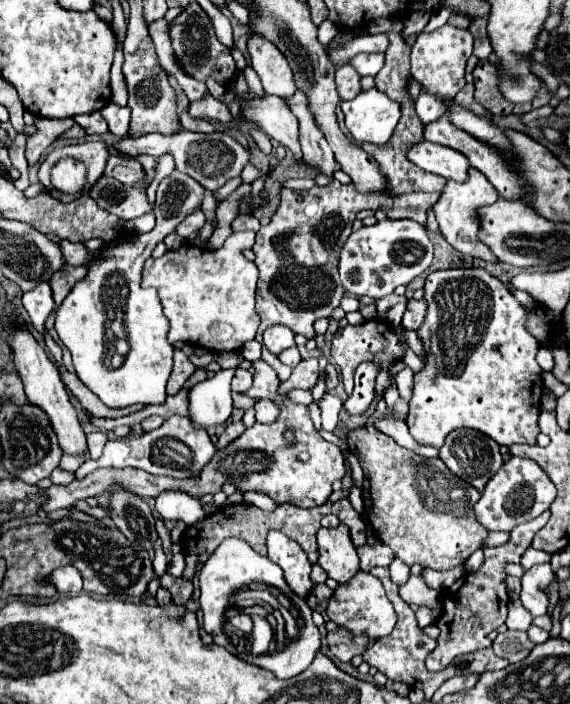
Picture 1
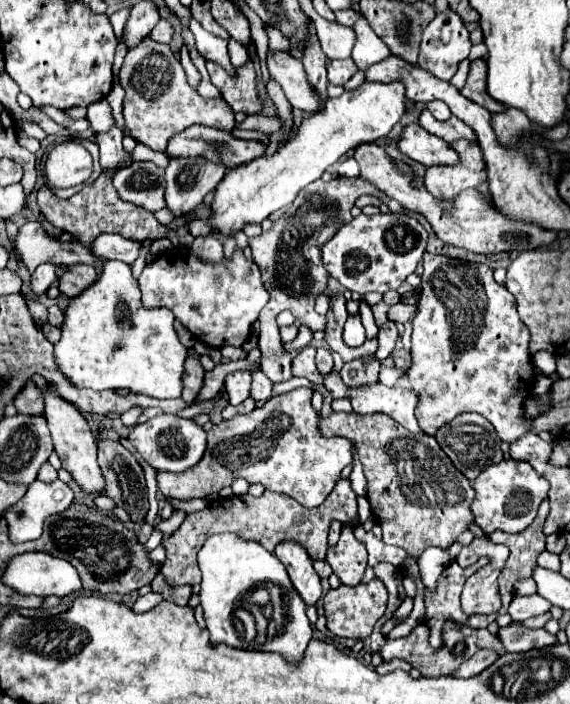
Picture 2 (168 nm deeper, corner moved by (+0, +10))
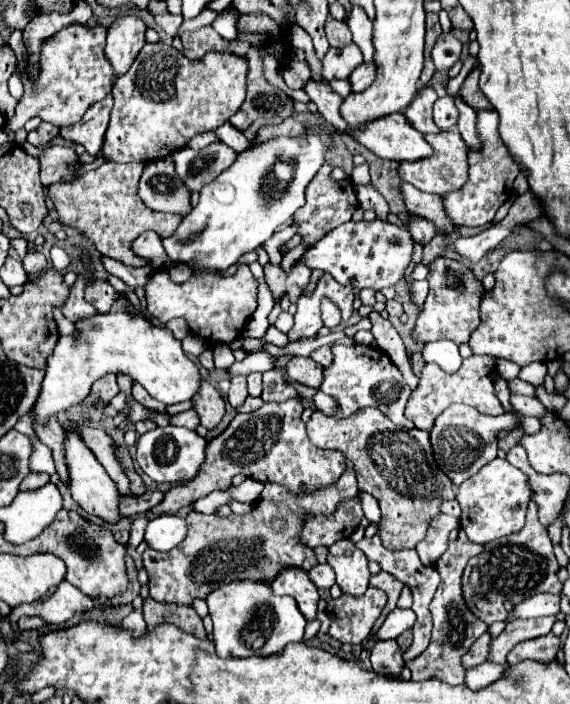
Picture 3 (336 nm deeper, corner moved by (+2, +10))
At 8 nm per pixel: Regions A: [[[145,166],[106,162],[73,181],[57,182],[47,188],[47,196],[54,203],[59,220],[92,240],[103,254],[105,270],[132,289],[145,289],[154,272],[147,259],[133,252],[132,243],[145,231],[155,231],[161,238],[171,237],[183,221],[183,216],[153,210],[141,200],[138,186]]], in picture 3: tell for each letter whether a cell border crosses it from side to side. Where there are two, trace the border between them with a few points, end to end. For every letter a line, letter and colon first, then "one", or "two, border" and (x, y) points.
A: two, border (103, 256), (109, 256), (131, 266), (148, 265)

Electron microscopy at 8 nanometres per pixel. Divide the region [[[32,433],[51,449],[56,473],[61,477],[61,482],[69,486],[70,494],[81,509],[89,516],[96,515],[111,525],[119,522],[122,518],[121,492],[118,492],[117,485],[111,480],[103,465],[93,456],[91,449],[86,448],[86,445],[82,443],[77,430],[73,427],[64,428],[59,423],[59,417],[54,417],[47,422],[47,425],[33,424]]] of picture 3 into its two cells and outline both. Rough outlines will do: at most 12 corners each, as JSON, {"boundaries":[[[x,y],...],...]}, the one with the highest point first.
{"boundaries":[[[52,418],[32,433],[51,449],[56,473],[68,485],[67,429]],[[73,427],[68,489],[89,516],[115,525],[122,496]]]}

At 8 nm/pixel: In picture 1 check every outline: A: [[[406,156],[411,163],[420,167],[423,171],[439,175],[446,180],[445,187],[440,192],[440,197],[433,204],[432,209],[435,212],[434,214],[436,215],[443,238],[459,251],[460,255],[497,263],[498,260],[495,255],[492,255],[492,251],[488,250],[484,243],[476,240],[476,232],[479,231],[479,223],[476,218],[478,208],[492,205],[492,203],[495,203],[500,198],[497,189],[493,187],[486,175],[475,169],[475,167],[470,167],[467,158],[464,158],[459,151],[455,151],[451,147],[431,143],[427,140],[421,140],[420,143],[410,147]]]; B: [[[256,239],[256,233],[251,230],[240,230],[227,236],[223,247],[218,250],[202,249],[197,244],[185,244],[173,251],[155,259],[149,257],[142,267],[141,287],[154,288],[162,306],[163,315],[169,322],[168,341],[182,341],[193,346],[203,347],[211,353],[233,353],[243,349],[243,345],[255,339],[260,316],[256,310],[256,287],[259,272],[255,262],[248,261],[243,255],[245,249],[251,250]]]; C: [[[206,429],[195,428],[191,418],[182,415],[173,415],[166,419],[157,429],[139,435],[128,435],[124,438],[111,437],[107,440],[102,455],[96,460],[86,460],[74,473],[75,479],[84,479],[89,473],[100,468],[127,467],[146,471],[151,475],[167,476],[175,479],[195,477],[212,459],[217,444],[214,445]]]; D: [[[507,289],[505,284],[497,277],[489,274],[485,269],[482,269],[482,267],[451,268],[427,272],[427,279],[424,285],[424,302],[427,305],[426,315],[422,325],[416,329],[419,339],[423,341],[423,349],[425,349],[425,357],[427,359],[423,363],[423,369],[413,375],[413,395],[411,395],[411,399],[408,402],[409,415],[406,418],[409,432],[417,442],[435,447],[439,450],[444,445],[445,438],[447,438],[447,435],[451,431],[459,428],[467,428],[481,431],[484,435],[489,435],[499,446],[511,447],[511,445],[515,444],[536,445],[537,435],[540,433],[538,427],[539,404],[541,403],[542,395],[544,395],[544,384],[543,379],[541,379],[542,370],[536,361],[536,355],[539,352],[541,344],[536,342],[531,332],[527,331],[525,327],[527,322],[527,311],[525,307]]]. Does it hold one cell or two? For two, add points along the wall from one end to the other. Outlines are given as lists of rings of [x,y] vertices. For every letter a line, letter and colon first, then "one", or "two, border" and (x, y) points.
A: two, border (470, 167), (463, 182), (451, 179), (446, 180)
B: one
C: one
D: one

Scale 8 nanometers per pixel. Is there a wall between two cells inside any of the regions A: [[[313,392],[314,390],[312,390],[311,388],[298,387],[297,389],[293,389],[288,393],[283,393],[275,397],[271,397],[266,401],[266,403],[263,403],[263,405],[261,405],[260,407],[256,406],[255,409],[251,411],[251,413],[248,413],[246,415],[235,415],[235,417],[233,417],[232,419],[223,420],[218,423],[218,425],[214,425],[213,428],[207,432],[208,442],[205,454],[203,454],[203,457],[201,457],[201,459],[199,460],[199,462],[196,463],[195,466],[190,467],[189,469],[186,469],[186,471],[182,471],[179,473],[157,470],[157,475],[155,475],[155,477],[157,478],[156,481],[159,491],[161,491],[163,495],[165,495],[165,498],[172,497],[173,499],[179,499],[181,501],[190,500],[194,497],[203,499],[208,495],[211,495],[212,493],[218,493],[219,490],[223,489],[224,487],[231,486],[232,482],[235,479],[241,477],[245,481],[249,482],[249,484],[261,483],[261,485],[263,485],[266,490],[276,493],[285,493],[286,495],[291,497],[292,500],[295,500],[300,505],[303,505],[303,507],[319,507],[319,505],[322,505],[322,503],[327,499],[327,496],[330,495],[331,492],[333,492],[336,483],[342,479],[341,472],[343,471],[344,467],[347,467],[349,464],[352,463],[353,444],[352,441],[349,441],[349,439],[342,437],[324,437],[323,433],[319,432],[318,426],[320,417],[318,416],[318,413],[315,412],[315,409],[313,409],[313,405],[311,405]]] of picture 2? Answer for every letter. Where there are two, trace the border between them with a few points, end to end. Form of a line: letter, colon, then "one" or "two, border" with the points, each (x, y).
A: one

